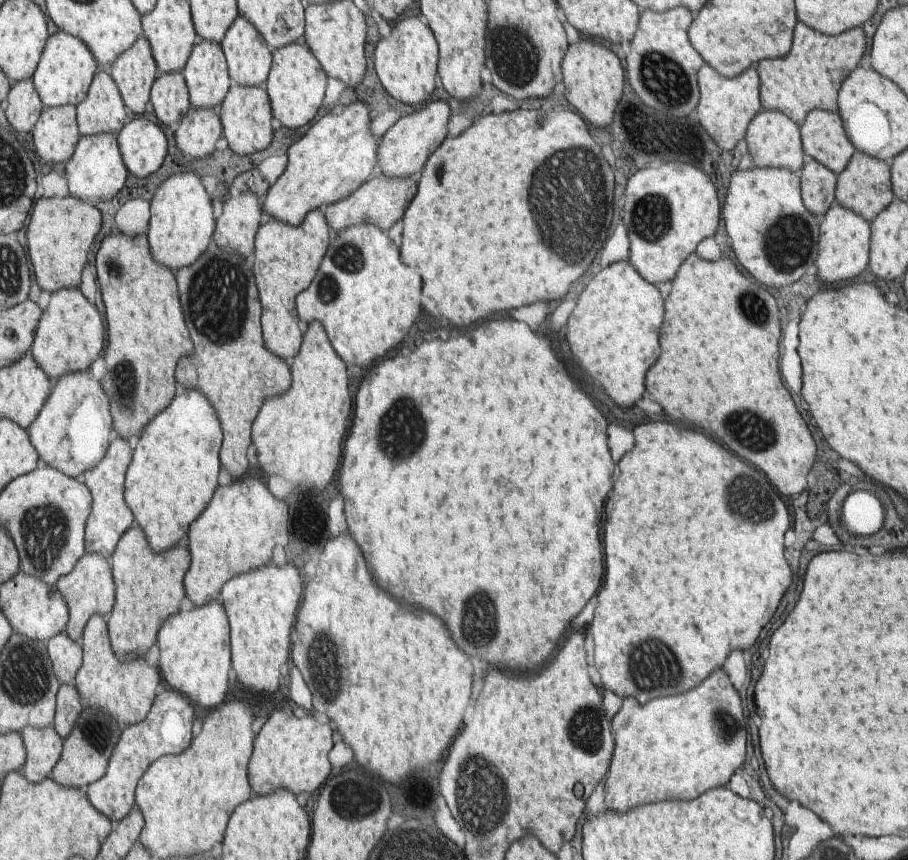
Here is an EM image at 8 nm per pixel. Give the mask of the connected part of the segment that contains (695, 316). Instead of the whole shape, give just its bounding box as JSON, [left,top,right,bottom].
[646,252,818,496]

